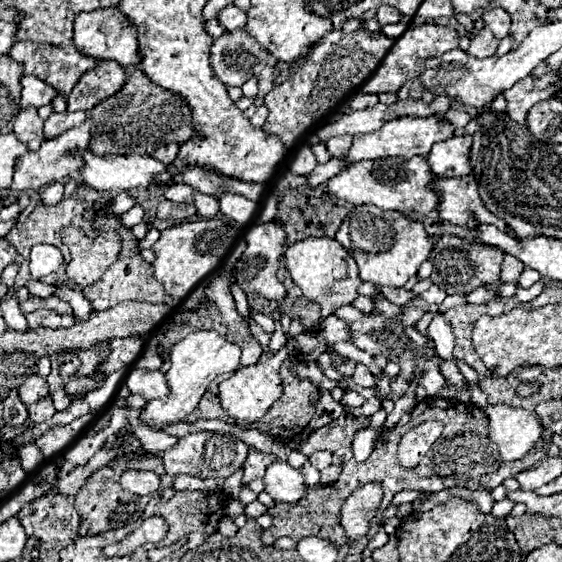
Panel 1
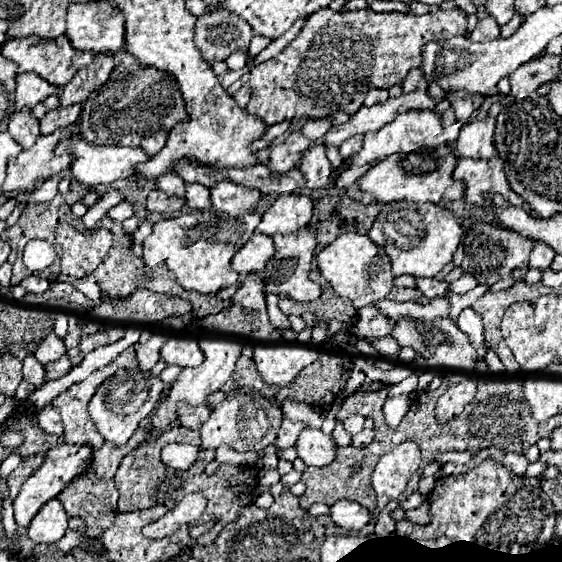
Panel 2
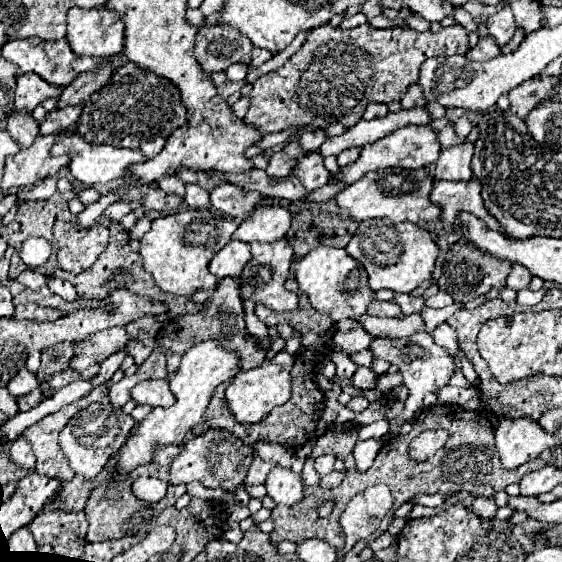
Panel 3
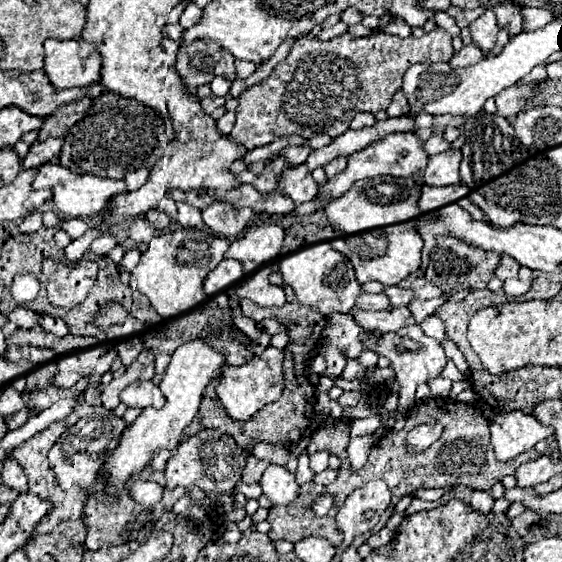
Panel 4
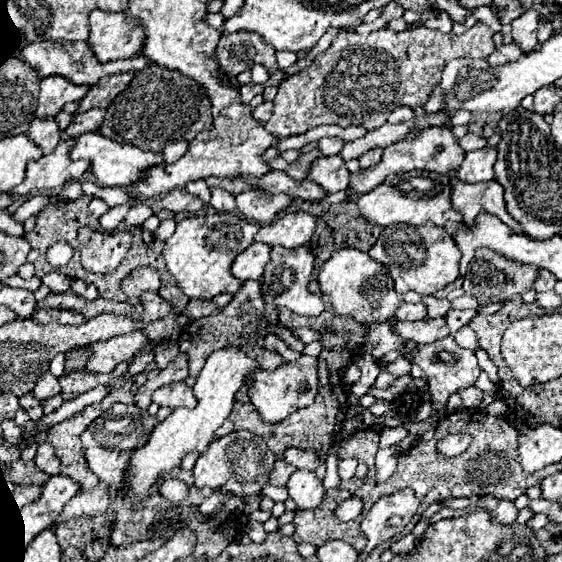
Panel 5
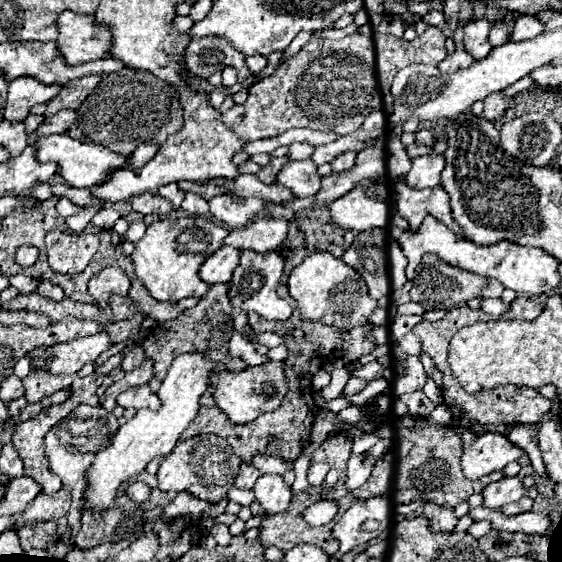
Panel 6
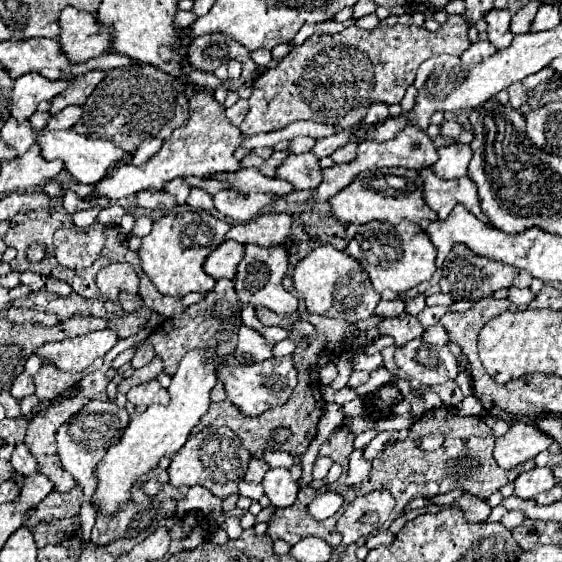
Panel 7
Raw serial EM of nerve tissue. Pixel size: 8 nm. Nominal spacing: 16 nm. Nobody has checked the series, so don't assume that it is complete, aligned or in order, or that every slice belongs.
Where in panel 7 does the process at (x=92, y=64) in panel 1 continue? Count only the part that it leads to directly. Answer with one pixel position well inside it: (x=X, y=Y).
(x=42, y=56)

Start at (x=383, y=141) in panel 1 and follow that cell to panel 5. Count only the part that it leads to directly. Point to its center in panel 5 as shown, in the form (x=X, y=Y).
(x=435, y=151)

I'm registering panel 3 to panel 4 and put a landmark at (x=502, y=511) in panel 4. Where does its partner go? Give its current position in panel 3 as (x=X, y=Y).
(x=503, y=519)

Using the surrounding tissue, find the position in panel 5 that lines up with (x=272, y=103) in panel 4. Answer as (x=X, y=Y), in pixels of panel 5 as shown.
(x=311, y=93)

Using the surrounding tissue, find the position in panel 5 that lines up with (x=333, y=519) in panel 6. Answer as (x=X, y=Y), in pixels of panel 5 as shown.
(x=361, y=515)

